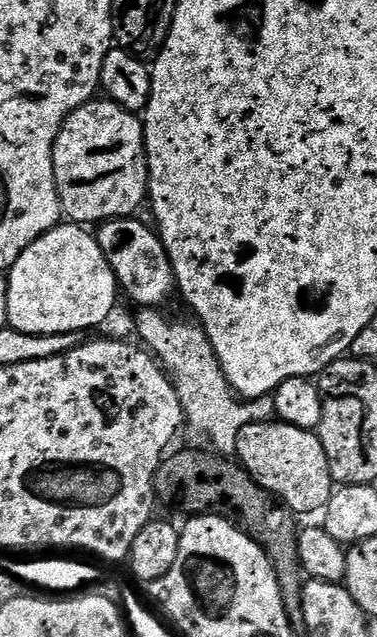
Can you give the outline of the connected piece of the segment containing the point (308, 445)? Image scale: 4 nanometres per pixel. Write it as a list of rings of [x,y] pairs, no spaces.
[[[280,419],[259,421],[239,431],[235,457],[265,490],[294,514],[324,510],[334,495],[335,482],[331,467],[327,467],[327,451],[323,451],[316,432],[287,425]]]

